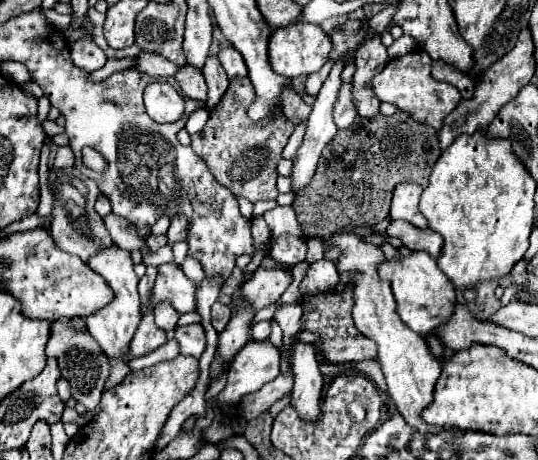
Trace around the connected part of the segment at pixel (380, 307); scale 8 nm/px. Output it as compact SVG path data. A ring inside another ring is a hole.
M346 233L346 235L330 235L330 245L336 245L342 249L342 257L338 259L336 267L338 271L346 271L352 277L356 303L354 303L354 325L370 339L378 343L378 361L382 365L382 373L388 385L388 395L394 399L400 415L412 425L422 429L424 433L438 433L442 427L426 425L422 419L418 419L418 411L422 411L432 397L436 379L440 377L440 365L434 355L428 351L428 343L420 333L414 333L396 313L396 301L390 291L390 285L382 283L378 279L378 265L382 263L384 255L378 249L378 245L364 243L358 235Z

